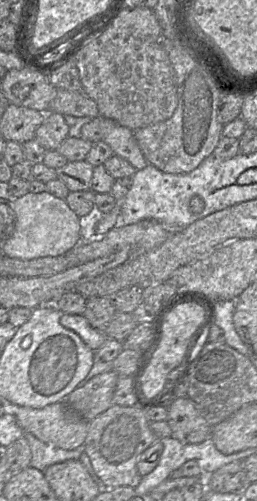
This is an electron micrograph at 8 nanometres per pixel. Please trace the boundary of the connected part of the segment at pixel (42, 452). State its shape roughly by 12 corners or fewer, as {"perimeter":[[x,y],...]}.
{"perimeter":[[30,433],[30,466],[42,472],[50,465],[79,460],[84,445],[74,450],[50,446]]}

